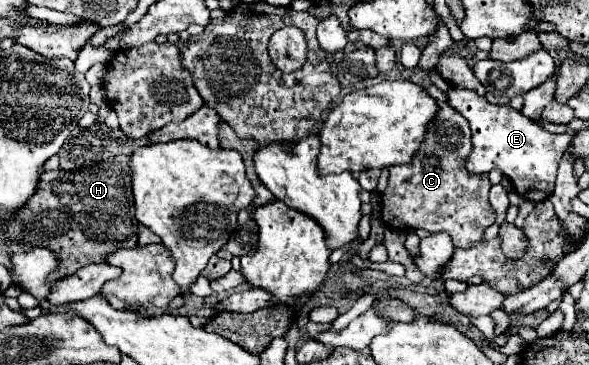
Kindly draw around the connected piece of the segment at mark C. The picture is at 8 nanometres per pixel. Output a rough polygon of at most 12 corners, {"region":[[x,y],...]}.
{"region":[[450,104],[406,166],[382,220],[472,248],[494,224],[488,174],[470,174],[468,120]]}

